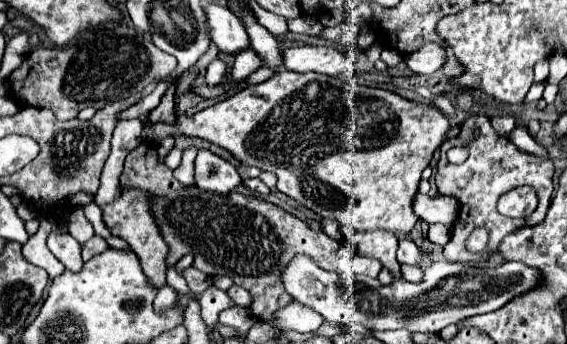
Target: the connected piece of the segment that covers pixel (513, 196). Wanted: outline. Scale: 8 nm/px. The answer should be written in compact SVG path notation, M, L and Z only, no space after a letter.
M519 186L515 190L509 190L509 194L503 194L497 202L497 210L501 214L509 214L511 218L521 218L533 214L537 208L537 194L531 186Z

